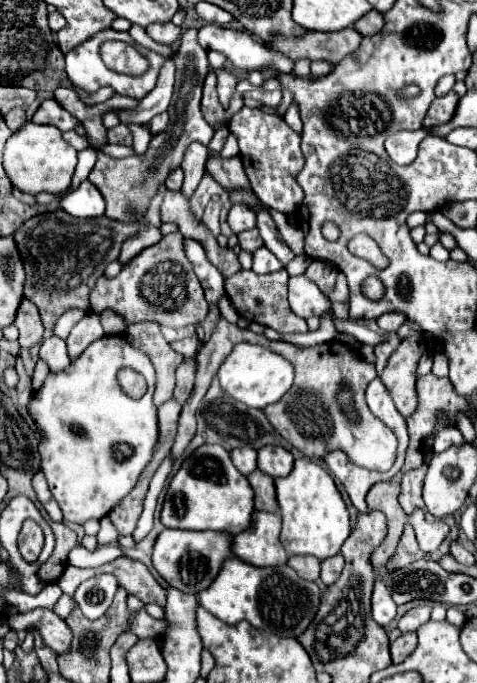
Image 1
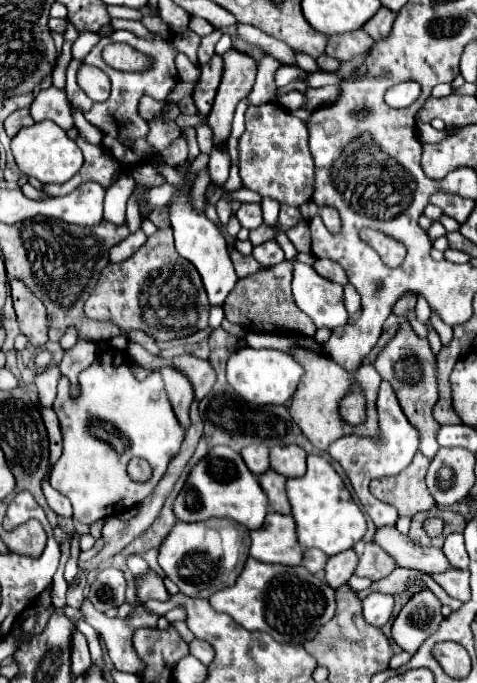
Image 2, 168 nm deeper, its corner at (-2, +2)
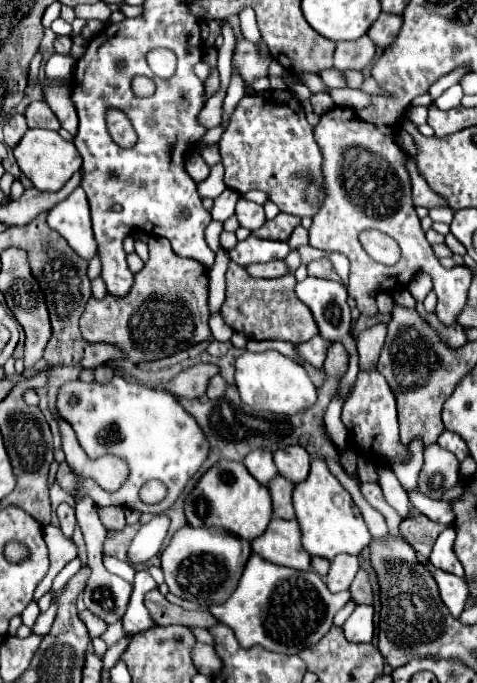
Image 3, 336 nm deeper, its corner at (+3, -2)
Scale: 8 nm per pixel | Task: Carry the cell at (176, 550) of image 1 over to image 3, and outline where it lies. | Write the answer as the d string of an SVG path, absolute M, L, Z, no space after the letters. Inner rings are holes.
M191 525L181 527L173 535L169 547L161 553L161 569L165 573L165 583L169 585L169 591L181 599L187 599L199 605L225 603L237 589L239 579L243 575L245 561L251 555L251 551L245 553L245 545L249 543L217 527L209 527L209 529L191 527Z

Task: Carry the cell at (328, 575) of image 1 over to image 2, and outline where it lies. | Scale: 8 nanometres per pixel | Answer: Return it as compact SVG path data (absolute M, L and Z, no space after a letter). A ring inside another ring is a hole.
M352 549L328 557L328 563L324 569L326 583L334 589L340 587L342 583L346 583L354 575L354 567L356 567L356 553Z

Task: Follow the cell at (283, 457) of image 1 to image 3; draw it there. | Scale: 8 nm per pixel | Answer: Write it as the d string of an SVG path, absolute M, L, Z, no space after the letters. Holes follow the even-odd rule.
M291 445L285 449L277 449L275 455L275 465L279 469L279 475L287 477L293 483L305 481L309 475L309 453L301 445Z

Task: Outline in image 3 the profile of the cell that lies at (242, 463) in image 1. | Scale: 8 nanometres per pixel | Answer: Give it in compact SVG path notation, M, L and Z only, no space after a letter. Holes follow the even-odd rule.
M253 449L243 465L249 469L249 473L261 483L261 485L267 485L271 479L277 477L277 467L273 463L273 453L267 451L267 449Z

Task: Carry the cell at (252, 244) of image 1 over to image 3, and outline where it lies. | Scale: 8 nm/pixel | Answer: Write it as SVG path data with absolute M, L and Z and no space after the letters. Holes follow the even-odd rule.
M279 213L275 219L265 221L263 227L259 227L257 231L253 231L255 237L259 239L273 239L273 241L287 241L289 235L293 233L293 229L301 223L299 217L295 215L285 215Z

